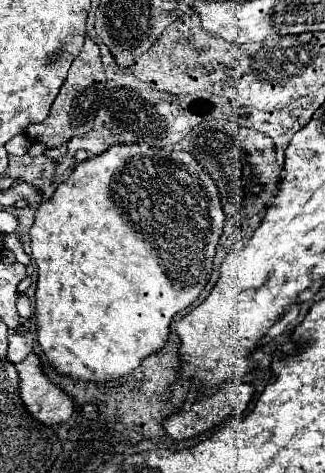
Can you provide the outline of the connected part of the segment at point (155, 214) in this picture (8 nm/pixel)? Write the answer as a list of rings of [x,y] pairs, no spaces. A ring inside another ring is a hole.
[[[114,145],[112,149],[86,159],[74,167],[68,181],[58,185],[56,193],[50,201],[42,203],[36,211],[36,221],[30,229],[30,243],[32,243],[32,259],[38,267],[38,287],[36,287],[36,325],[38,325],[38,343],[50,363],[64,375],[70,375],[74,379],[82,381],[110,381],[118,379],[122,375],[128,375],[134,371],[144,357],[164,347],[170,335],[170,321],[172,317],[186,309],[190,303],[198,299],[204,285],[208,283],[208,277],[212,273],[212,261],[216,255],[216,247],[224,229],[224,211],[220,193],[216,189],[216,181],[206,173],[198,161],[186,153],[186,151],[162,151],[158,147],[146,147],[146,145]]]

